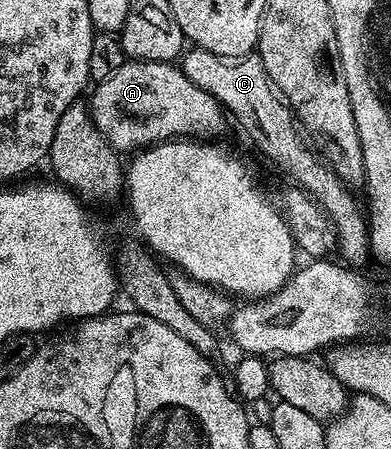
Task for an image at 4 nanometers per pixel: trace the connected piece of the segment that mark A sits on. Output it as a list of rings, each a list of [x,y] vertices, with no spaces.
[[[126,60],[125,66],[111,79],[96,82],[93,98],[87,104],[93,115],[95,127],[109,140],[109,144],[118,151],[140,151],[151,145],[160,145],[163,141],[174,139],[217,139],[225,129],[226,110],[203,87],[195,87],[191,79],[176,64],[168,61]]]

